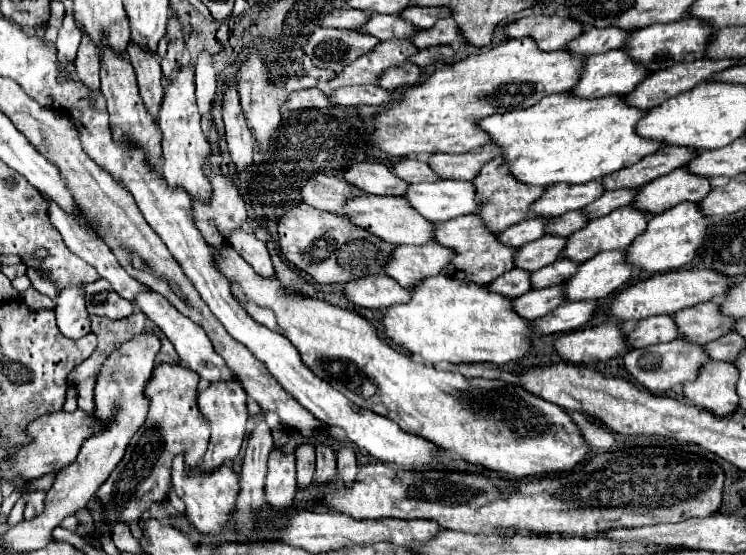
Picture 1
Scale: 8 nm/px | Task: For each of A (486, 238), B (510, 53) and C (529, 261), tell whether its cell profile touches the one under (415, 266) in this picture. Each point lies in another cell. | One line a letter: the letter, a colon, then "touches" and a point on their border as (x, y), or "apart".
A: touches (451, 248)
B: apart
C: apart

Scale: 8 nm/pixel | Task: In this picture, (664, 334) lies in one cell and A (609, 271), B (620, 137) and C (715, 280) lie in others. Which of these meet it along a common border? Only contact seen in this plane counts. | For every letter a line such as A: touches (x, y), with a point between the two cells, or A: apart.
A: apart
B: apart
C: touches (656, 315)

